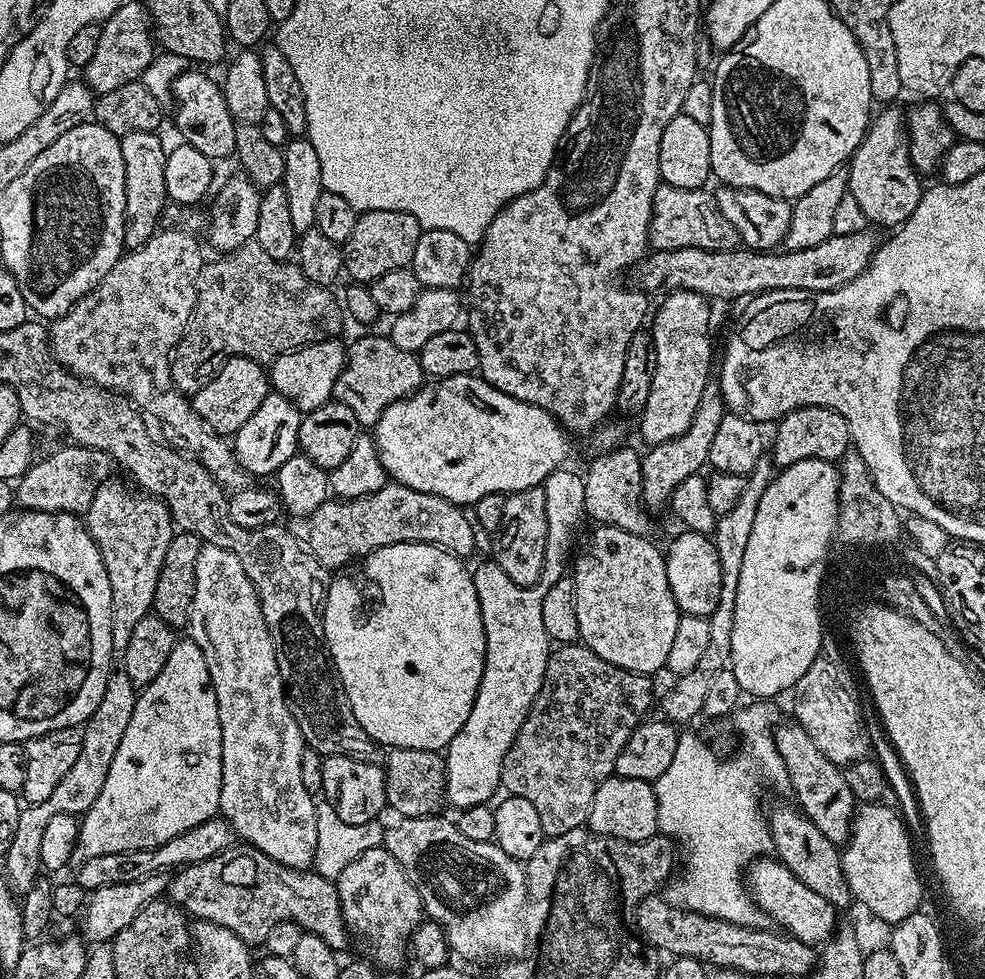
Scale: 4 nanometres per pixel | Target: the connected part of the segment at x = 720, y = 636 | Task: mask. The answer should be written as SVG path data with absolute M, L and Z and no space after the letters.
M765 458L754 466L754 470L746 478L746 490L742 490L742 498L731 510L726 510L716 521L716 531L711 533L714 546L718 550L718 562L722 562L722 594L718 594L718 606L714 606L710 622L710 643L702 654L698 666L690 670L690 674L675 677L672 689L664 696L660 708L665 717L677 726L684 726L687 720L698 717L704 711L706 693L710 687L714 674L718 670L729 667L732 655L730 654L730 634L734 634L734 598L738 594L738 574L742 570L742 557L746 555L746 541L750 539L750 530L754 526L754 514L758 514L758 502L762 502L762 494L766 494L766 486L774 475L774 465L771 459Z

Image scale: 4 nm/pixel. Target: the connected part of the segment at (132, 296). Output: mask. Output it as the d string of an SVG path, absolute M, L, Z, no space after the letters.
M161 227L148 240L133 250L125 251L110 274L94 286L65 316L51 321L50 339L56 360L69 372L127 398L141 413L153 416L160 423L159 435L173 448L193 456L209 474L225 489L236 490L245 483L246 473L236 461L236 453L225 437L220 436L192 409L192 402L183 392L179 392L172 381L172 353L176 343L188 329L188 321L196 305L196 283L198 274L204 269L206 255L200 244L188 232L180 228Z

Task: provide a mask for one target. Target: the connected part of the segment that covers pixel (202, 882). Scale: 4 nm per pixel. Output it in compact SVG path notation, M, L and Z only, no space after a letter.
M243 842L233 843L214 858L179 869L169 879L166 896L189 917L222 926L249 946L263 946L270 938L270 930L287 920L294 921L305 933L317 935L332 949L342 950L350 941L333 881L322 878L315 870L282 866L262 850Z

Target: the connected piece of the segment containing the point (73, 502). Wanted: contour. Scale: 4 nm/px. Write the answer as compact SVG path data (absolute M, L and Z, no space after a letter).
M67 447L50 453L45 460L37 459L28 473L20 477L14 488L14 500L21 509L29 512L87 513L98 486L102 486L113 475L114 465L102 450Z

